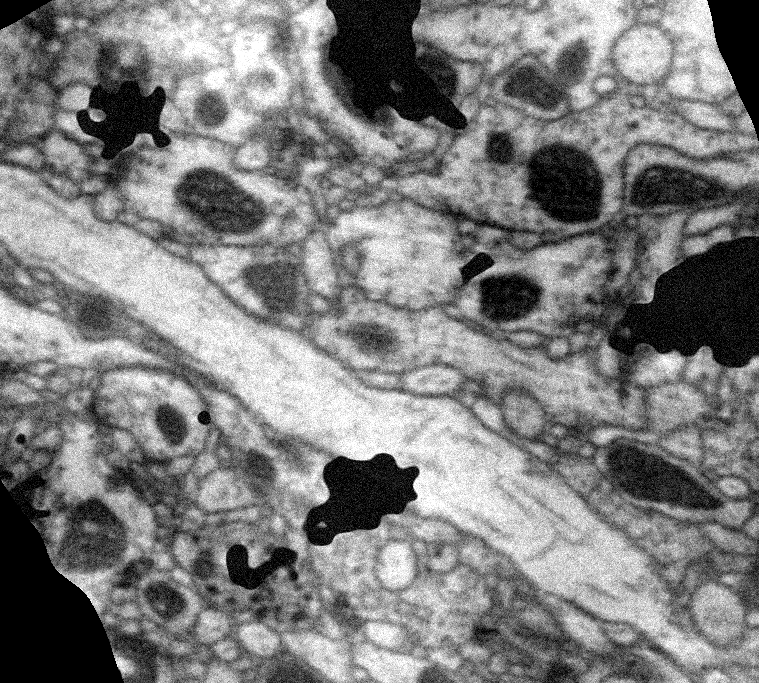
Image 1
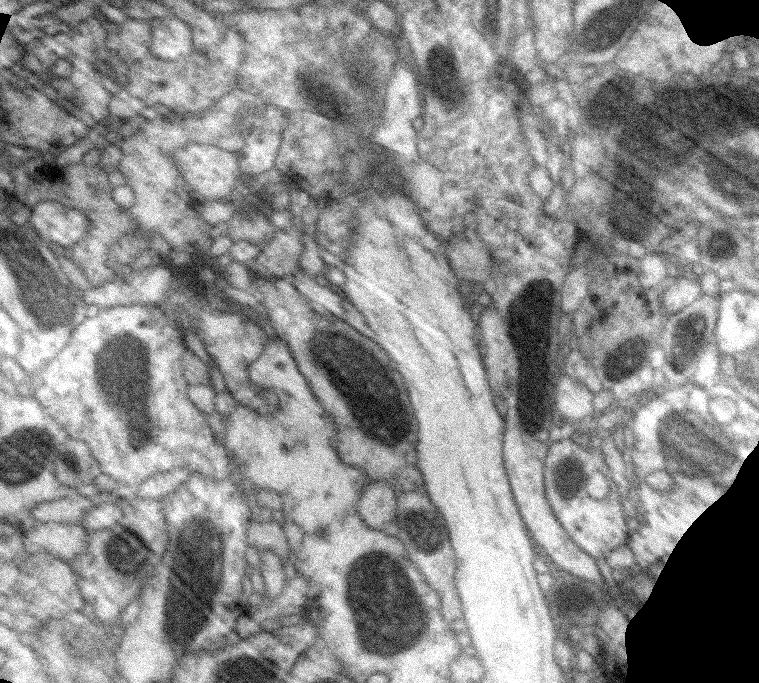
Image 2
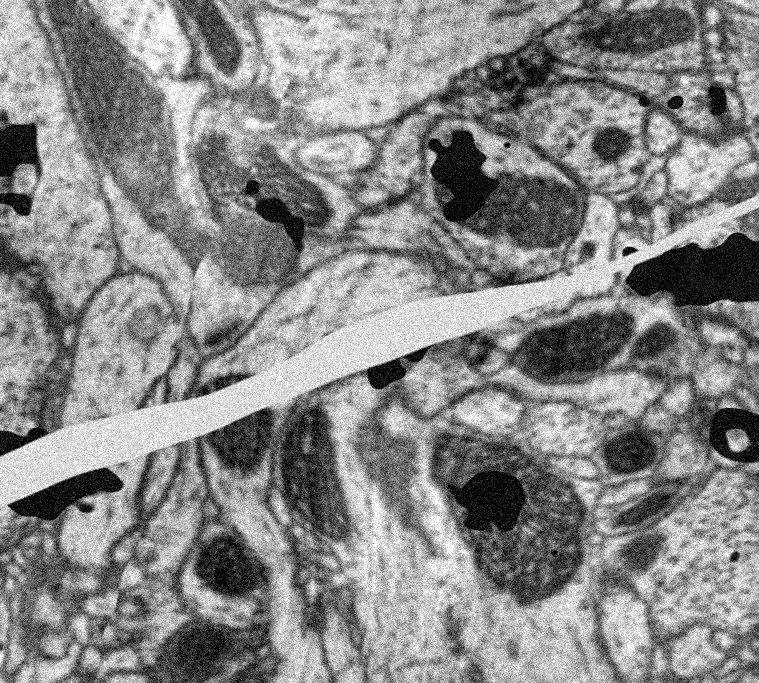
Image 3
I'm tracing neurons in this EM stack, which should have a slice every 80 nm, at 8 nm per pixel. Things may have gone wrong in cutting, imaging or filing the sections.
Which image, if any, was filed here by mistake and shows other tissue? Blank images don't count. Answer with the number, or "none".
3

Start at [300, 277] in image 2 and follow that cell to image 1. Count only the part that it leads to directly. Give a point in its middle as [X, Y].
[438, 379]

